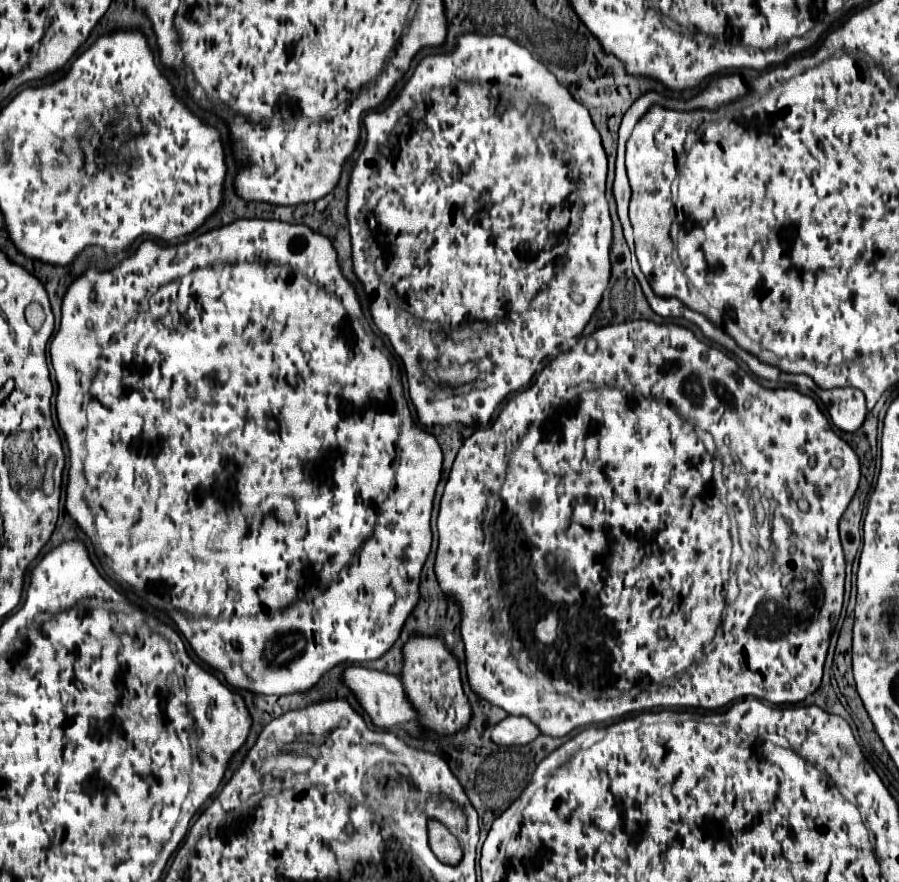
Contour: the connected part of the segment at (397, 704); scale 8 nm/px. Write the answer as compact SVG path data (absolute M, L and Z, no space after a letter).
M350 665L344 673L342 673L342 683L352 691L352 695L356 697L356 701L360 703L360 707L368 713L370 721L378 727L378 729L390 729L398 723L406 723L414 719L414 707L410 705L410 701L406 699L406 693L402 689L402 683L396 675L390 673L382 673L382 671L374 671L374 669L366 669L366 667L356 667Z

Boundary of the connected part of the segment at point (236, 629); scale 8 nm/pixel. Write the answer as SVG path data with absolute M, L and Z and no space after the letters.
M240 219L230 225L212 229L204 235L198 235L186 243L178 245L158 245L154 241L144 241L138 251L120 261L120 265L110 273L100 273L96 269L88 269L82 277L78 277L66 291L62 301L62 323L58 333L52 339L50 345L50 359L58 381L58 397L56 397L56 413L58 423L66 435L68 447L76 453L72 461L82 463L82 473L86 477L86 503L94 513L94 525L96 525L96 547L100 549L100 555L106 559L102 561L106 571L110 571L112 581L120 583L124 591L134 593L136 597L148 601L152 607L166 609L172 619L178 625L178 631L186 637L194 653L206 661L210 667L224 673L226 681L232 687L248 689L262 695L288 695L288 693L304 693L312 685L318 683L318 679L332 667L350 661L350 663L364 663L380 659L398 639L400 629L406 621L406 617L412 613L412 609L418 603L420 591L420 571L424 567L424 561L430 553L432 545L432 531L430 531L430 513L432 513L432 501L436 493L436 485L440 481L440 469L442 469L442 451L436 439L426 433L424 429L416 427L410 417L408 403L404 399L402 381L400 381L400 368L396 359L390 359L390 353L386 351L384 343L372 333L362 309L360 301L352 289L352 285L342 277L342 271L338 269L336 251L330 245L330 239L322 237L320 233L314 233L306 225L292 225L282 223L279 220L264 219Z

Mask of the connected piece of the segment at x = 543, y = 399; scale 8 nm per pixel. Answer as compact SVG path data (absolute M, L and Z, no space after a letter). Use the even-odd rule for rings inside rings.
M626 321L626 323L618 323L618 325L608 325L608 327L602 327L602 329L598 329L598 331L596 331L596 333L594 333L594 335L592 335L592 337L594 337L594 341L596 341L596 343L598 343L598 349L596 349L596 353L594 353L594 355L590 355L590 353L586 353L586 351L584 351L584 337L582 337L582 339L578 339L578 343L576 343L576 345L574 345L574 347L572 347L572 349L570 349L570 351L568 351L568 353L562 353L562 355L558 355L558 357L556 357L556 359L554 359L554 361L550 361L550 363L548 363L548 365L546 365L546 367L544 367L544 369L542 369L542 371L540 371L540 375L538 375L538 379L536 379L536 383L534 383L534 385L532 385L532 387L530 387L530 389L526 389L526 391L522 391L522 393L518 393L518 395L516 395L516 397L514 397L514 399L512 399L512 401L510 401L510 403L506 403L506 407L504 407L504 411L502 411L502 413L500 413L500 415L498 415L498 419L496 419L496 421L494 421L494 425L488 425L488 427L480 427L480 429L476 429L476 431L474 431L474 433L472 433L472 435L470 435L470 437L468 437L468 439L466 439L466 441L464 441L464 445L462 445L462 449L460 449L460 451L458 451L458 457L456 457L456 461L454 461L454 465L452 465L452 471L450 471L450 477L448 477L448 483L446 483L446 489L444 489L444 495L442 495L442 501L440 501L440 515L438 515L438 533L440 533L440 543L438 543L438 555L436 555L436 577L438 577L438 583L440 583L440 587L442 587L442 591L444 591L444 593L448 593L448 595L456 595L456 597L458 597L458 599L460 599L460 603L462 603L462 623L460 623L460 631L462 631L462 639L464 639L464 645L466 645L466 669L468 669L468 679L470 679L470 685L472 685L472 689L474 689L474 691L476 691L476 693L478 693L478 695L480 695L480 697L484 697L484 699L488 699L488 701L490 701L490 703L494 703L494 705L498 705L498 707L502 707L502 709L504 709L504 711L506 711L506 713L510 713L510 715L508 715L508 717L506 717L506 719L504 719L504 721L500 721L500 723L498 723L498 725L496 725L496 727L494 727L494 731L492 731L492 741L494 741L494 743L498 743L498 745L526 745L526 743L530 743L530 741L534 741L534 739L536 739L536 737L538 737L538 735L540 735L540 731L542 731L542 733L544 733L544 735L550 735L550 737L564 737L564 735L568 735L568 733L570 733L570 731L572 731L572 729L576 729L576 728L579 728L579 727L588 727L588 726L591 726L591 725L594 725L594 724L599 724L599 723L604 723L604 722L607 722L607 721L610 721L610 720L611 720L611 719L613 719L613 721L615 721L615 720L616 720L616 718L617 718L617 720L619 720L619 719L621 719L621 718L623 718L623 717L624 717L624 715L627 715L627 714L629 714L629 713L631 713L631 712L633 712L633 711L648 711L648 709L654 709L654 707L660 707L660 705L662 705L662 707L694 707L694 709L718 709L718 707L724 707L724 705L728 705L728 703L732 703L732 701L736 701L736 699L744 699L744 697L756 697L756 699L760 699L760 701L770 701L770 703L774 703L774 705L784 705L784 703L800 703L800 701L804 701L804 699L806 699L806 697L808 697L808 695L812 695L812 693L814 693L814 691L816 691L816 689L818 689L818 687L820 687L820 681L822 681L822 667L824 667L824 659L826 659L826 653L828 653L828 643L830 643L830 635L832 635L832 629L834 629L834 623L836 623L836 619L838 619L838 615L840 615L840 609L842 609L842 597L844 597L844 577L846 577L846 573L844 573L844 569L846 569L846 565L844 565L844 553L842 553L842 545L840 545L840 537L838 537L838 521L840 521L840 517L842 517L842 513L844 513L844 511L846 511L846 507L848 507L848 503L850 503L850 499L852 499L852 497L854 497L854 493L856 493L856 489L858 489L858 483L860 483L860 463L858 463L858 457L856 457L856 453L854 453L854 451L852 451L852 447L850 447L850 445L848 445L848 443L846 443L846 441L842 441L842 439L840 439L840 437L838 437L838 435L836 435L836 433L834 433L834 431L832 431L832 427L830 427L830 423L828 423L828 419L826 419L826 417L824 417L824 413L822 413L822 411L821 411L821 409L818 409L818 405L816 405L816 401L814 401L814 399L812 399L812 397L808 397L808 395L802 395L802 393L798 393L798 391L796 391L796 389L792 389L792 391L790 391L790 389L788 389L788 391L782 391L782 389L776 389L776 391L770 391L770 389L766 389L766 387L762 387L762 385L760 385L760 383L756 383L756 381L754 381L754 379L752 379L752 377L750 377L750 375L748 375L748 373L746 373L746 371L744 371L744 369L740 369L740 367L738 367L738 363L736 363L736 361L734 361L734 359L730 359L730 357L728 357L728 355L726 355L726 353L722 353L722 351L720 351L720 349L714 349L714 347L710 347L710 345L706 345L706 343L702 343L702 341L698 341L698 339L696 339L696 337L694 337L694 333L692 333L692 331L690 331L690 329L686 329L686 327L680 327L680 325L656 325L656 323L652 323L652 321ZM694 429L700 429L700 431L708 431L708 433L710 433L710 435L712 435L712 437L714 437L714 443L716 443L716 455L718 455L718 457L720 457L720 459L722 459L722 463L724 463L724 479L726 479L726 487L728 487L728 507L730 507L730 509L734 509L734 513L736 513L736 515L746 515L746 517L750 517L750 519L746 519L746 521L744 521L744 519L742 519L742 521L740 521L740 543L742 543L742 548L741 548L741 546L740 546L740 543L739 543L739 529L738 529L738 525L737 525L737 522L736 522L736 520L735 520L735 518L734 518L734 517L733 517L733 516L732 516L732 519L731 519L731 530L730 530L730 521L728 521L728 513L726 513L726 511L724 511L724 507L722 507L722 503L720 503L720 501L718 501L718 497L716 497L716 493L714 493L714 489L715 489L715 491L717 491L717 492L718 492L718 493L719 493L719 496L720 496L720 500L721 500L721 502L726 502L726 492L725 492L725 490L726 490L726 489L725 489L725 487L720 487L720 488L719 488L719 487L718 487L718 486L719 486L719 485L718 485L718 463L715 463L715 462L716 462L716 461L717 461L717 460L718 460L718 459L715 459L715 460L714 460L714 473L713 473L713 478L712 478L712 455L708 455L708 453L706 453L706 451L704 451L704 447L702 447L702 441L700 441L700 439L696 439L696 431L694 431ZM812 457L816 457L816 465L814 465L814 467L810 467L810 459L812 459ZM834 459L840 459L840 465L838 465L838 467L836 467L836 465L834 465ZM766 479L776 479L776 483L774 483L774 501L776 501L776 503L778 503L778 509L780 509L780 513L782 513L782 517L784 517L784 519L786 519L786 523L788 523L788 525L790 525L790 537L788 537L788 541L784 541L784 557L780 557L780 559L776 559L776 561L774 561L774 563L770 563L770 565L768 565L768 567L766 567L766 565L764 565L764 567L758 567L758 565L756 565L756 559L774 559L774 545L772 545L772 531L770 531L770 503L774 503L774 501L772 501L772 497L770 497L770 495L768 495L768 493L772 493L772 489L770 489L770 485L768 485L768 483L764 483L764 481L766 481ZM490 493L502 493L502 501L504 501L504 511L502 511L502 513L500 513L500 515L498 515L498 517L494 517L494 519L492 519L492 521L486 521L486 507L488 507L488 495L490 495ZM798 499L806 499L806 501L808 501L808 505L810 505L810 509L808 509L808 511L800 511L800 509L798 509L798 505L796 505L796 501L798 501ZM484 521L486 521L486 541L482 541L482 539L484 539L484 535L482 535L482 523L484 523ZM730 534L731 534L731 538L732 538L732 541L733 541L733 545L735 545L735 547L734 547L734 549L735 549L735 550L737 550L737 552L736 552L736 553L738 553L738 551L739 551L739 550L740 550L740 551L741 551L741 550L742 550L742 549L744 549L744 557L742 557L742 559L740 559L740 563L738 563L738 587L740 587L740 593L738 593L738 597L736 597L736 601L734 601L734 603L730 603L730 607L728 607L728 609L726 609L726 613L724 613L724 619L722 619L722 611L724 611L724 607L726 607L726 605L724 605L724 593L722 593L722 591L724 591L724 585L726 585L726 579L728 579L728 569L730 569L730 551L732 551L732 541L730 541ZM750 551L754 551L754 573L752 573L752 575L750 575ZM800 571L812 571L812 575L802 575L802 577L796 577L796 573L800 573ZM706 645L710 645L710 651L708 651L708 653L706 653L706 657L702 657L702 655L704 655L704 647L706 647Z

